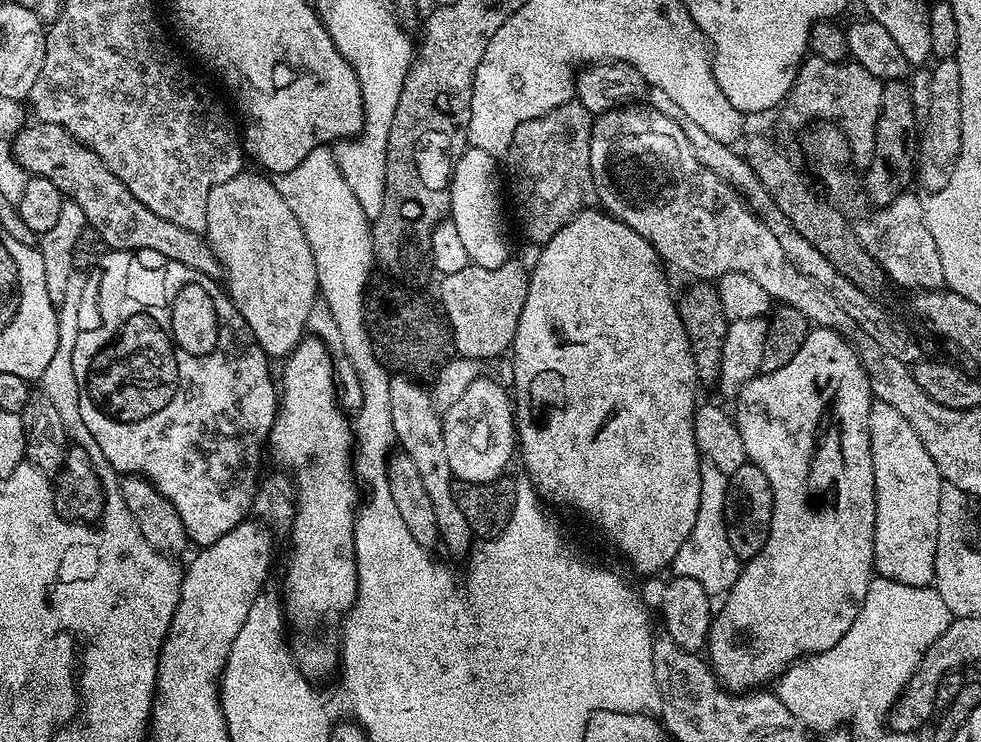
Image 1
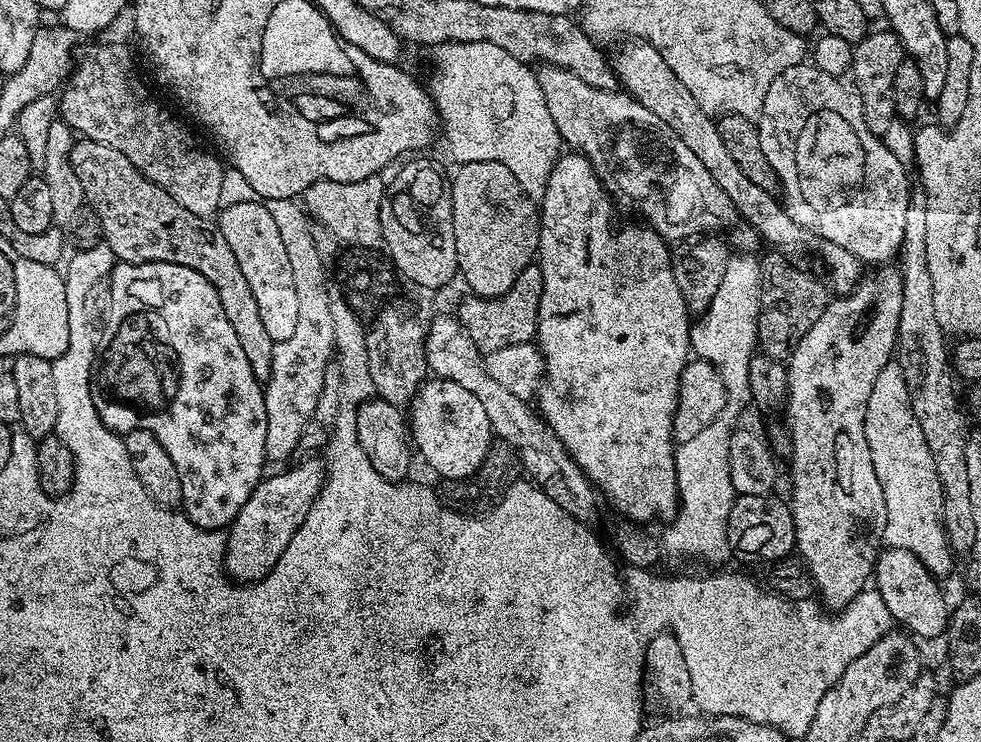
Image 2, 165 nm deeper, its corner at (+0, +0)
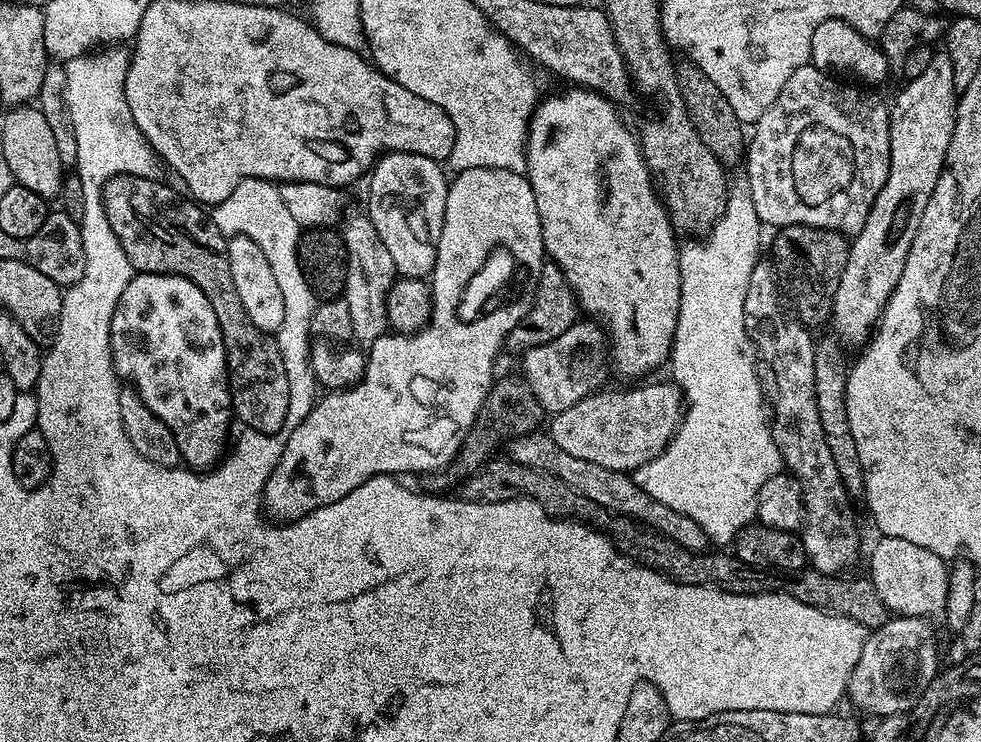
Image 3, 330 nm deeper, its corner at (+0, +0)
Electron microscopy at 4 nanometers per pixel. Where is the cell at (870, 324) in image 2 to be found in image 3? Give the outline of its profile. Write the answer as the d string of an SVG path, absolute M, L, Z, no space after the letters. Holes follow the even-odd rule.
M937 51L930 58L926 70L905 85L897 94L896 101L891 101L888 113L890 174L886 178L886 186L878 190L878 198L874 198L874 206L870 206L866 226L851 237L846 270L842 270L842 282L838 282L838 294L832 303L831 331L844 346L867 344L880 323L886 302L890 294L894 294L898 278L902 278L906 254L910 254L926 202L930 202L930 194L934 194L934 186L938 186L950 138L954 134L958 90L954 86L954 66L950 66L948 53Z

